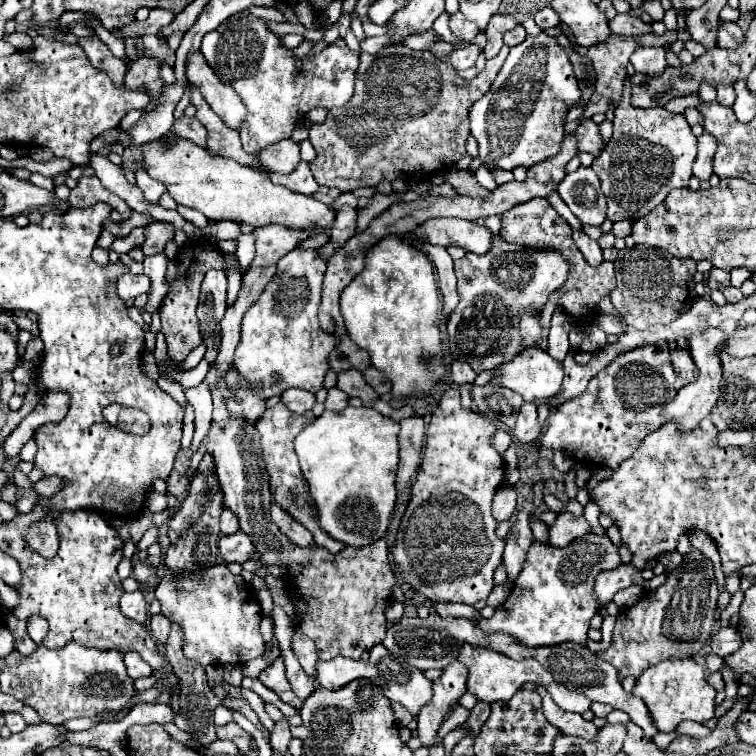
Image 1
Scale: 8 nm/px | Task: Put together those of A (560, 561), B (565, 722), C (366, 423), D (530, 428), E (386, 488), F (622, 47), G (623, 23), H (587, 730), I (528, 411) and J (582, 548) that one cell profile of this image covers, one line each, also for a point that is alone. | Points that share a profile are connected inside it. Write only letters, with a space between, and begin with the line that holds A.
A J
B H
C E
D I
F
G

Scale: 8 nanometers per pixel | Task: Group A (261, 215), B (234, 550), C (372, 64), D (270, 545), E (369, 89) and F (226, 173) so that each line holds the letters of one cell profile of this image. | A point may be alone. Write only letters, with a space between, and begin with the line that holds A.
A F
B
C E
D

